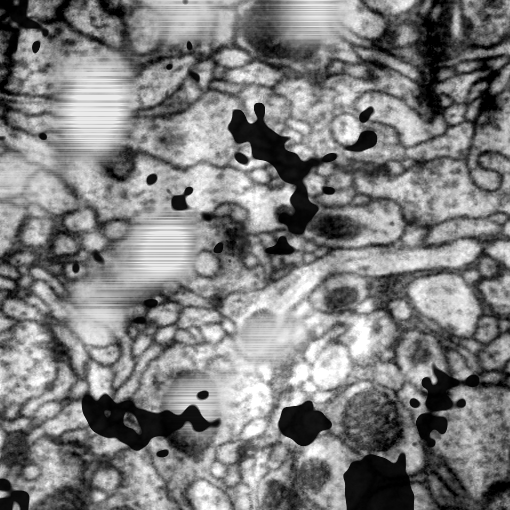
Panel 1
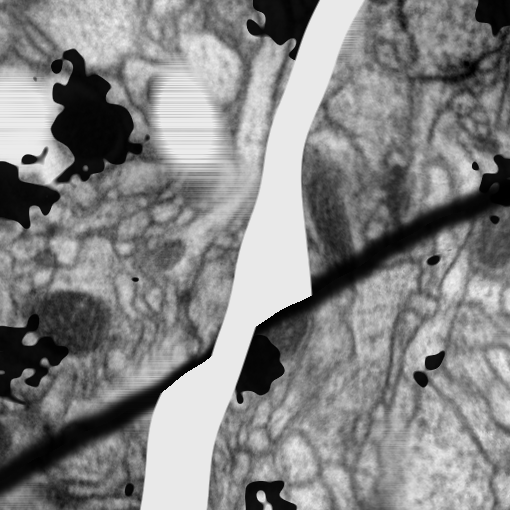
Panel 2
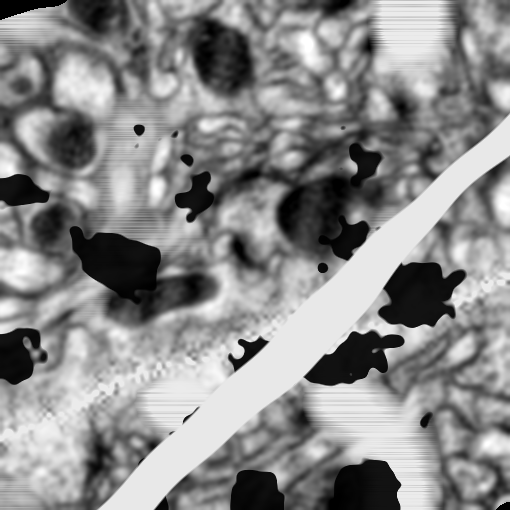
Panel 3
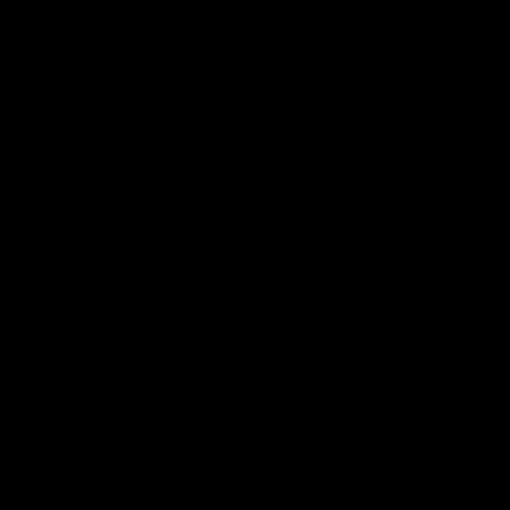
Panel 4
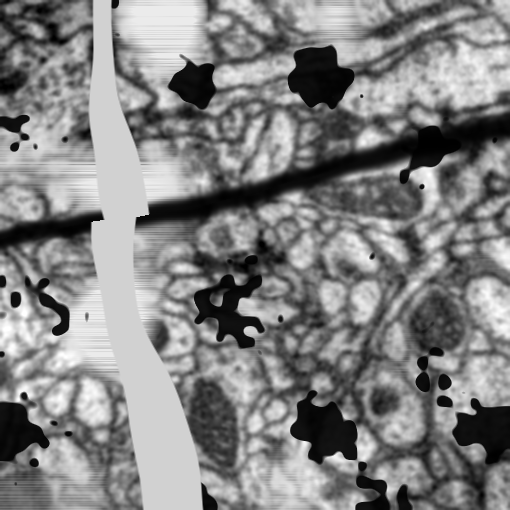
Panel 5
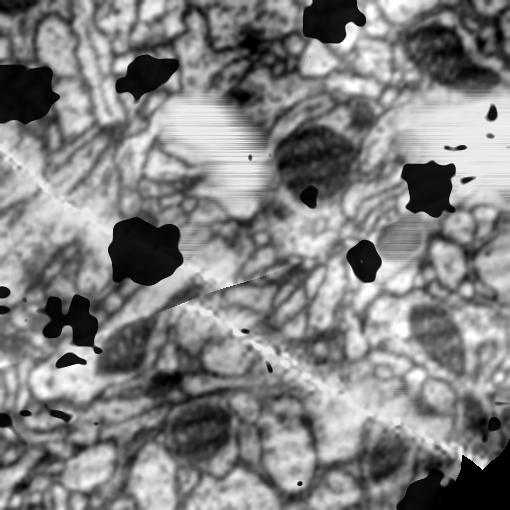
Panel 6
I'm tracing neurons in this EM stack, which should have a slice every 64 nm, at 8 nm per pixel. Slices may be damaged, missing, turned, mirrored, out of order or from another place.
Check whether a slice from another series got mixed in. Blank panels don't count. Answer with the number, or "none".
none

